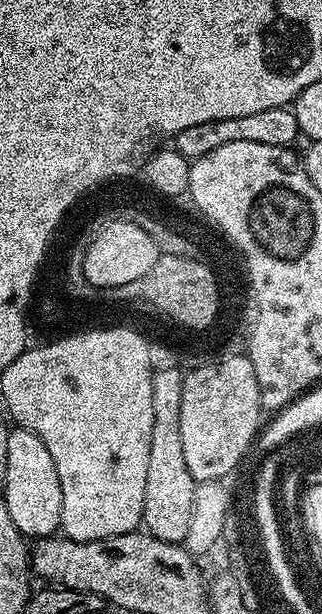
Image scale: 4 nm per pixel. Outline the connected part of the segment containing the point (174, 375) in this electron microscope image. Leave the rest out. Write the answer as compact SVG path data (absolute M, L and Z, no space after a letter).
M159 367L152 372L153 379L153 439L149 439L149 475L145 483L145 507L143 508L142 524L145 526L146 532L152 533L157 539L168 541L174 545L186 542L189 535L189 525L193 520L193 499L195 498L195 487L197 482L193 479L193 475L189 475L189 467L185 464L185 451L181 448L181 391L183 390L184 370L179 367Z

